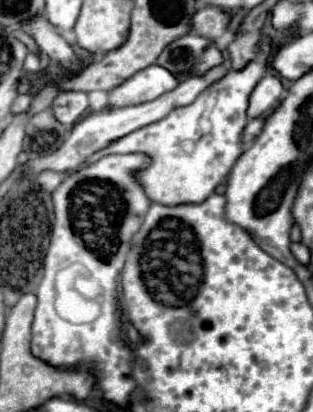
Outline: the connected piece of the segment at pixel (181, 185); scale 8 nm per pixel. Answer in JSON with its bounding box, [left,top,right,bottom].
[88,43,270,205]

